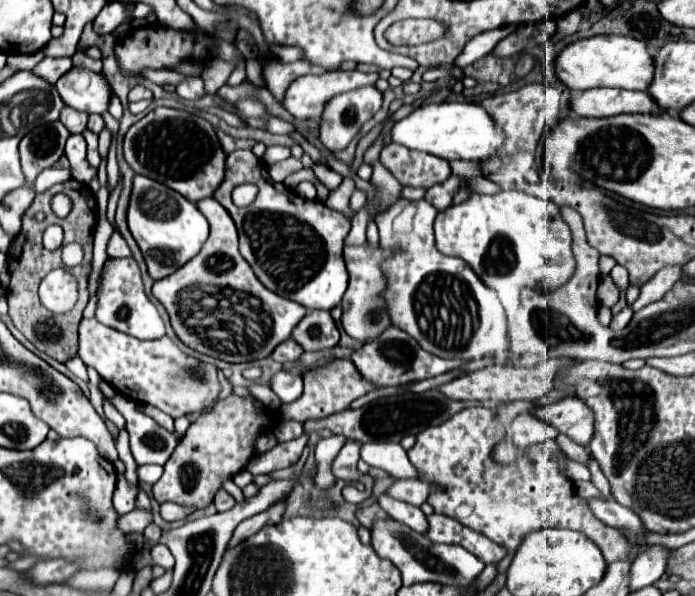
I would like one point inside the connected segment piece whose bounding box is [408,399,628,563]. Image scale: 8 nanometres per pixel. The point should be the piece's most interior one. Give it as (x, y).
(504, 502)

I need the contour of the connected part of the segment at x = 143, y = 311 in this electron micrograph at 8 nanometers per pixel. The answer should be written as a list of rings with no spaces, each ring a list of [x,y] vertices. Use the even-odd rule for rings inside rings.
[[[132,257],[124,259],[108,259],[102,269],[102,283],[98,289],[98,303],[96,303],[96,315],[102,325],[112,327],[116,331],[128,333],[136,339],[160,339],[164,337],[164,323],[156,311],[156,307],[150,303],[150,299],[144,293],[140,269]]]

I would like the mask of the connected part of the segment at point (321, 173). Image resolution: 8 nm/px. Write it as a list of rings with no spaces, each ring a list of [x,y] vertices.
[[[316,163],[312,169],[314,169],[316,177],[320,179],[320,183],[324,183],[328,189],[336,189],[336,187],[342,183],[342,175],[340,175],[340,173],[334,173],[334,171],[328,169],[326,165],[318,165],[318,163]]]

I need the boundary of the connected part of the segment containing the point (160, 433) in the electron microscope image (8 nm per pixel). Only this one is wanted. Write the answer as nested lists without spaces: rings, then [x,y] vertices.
[[[116,393],[108,401],[126,419],[126,431],[130,435],[130,451],[136,463],[138,465],[146,465],[146,463],[164,465],[170,459],[178,443],[178,435],[166,431],[148,415],[136,411],[134,401],[130,401],[128,397],[120,397],[120,393]]]

